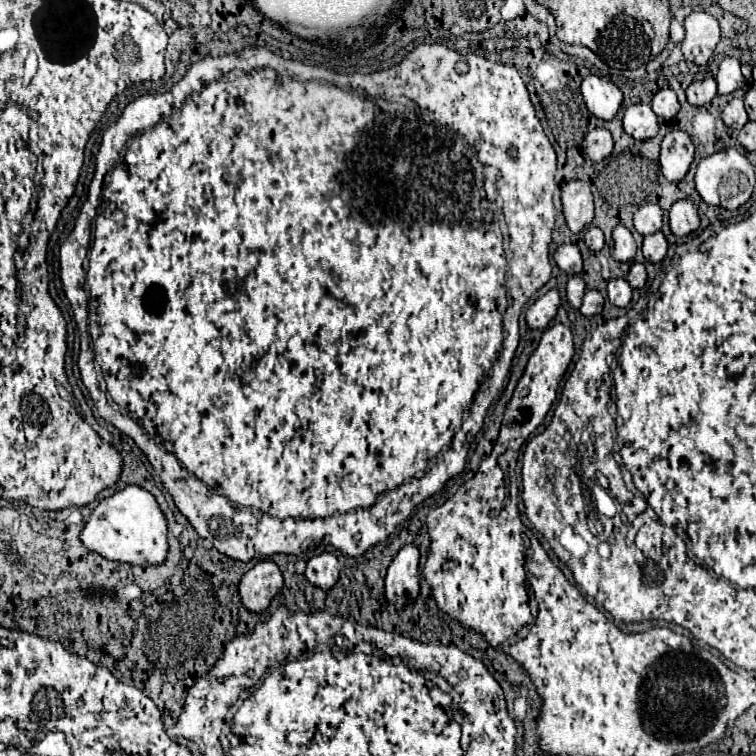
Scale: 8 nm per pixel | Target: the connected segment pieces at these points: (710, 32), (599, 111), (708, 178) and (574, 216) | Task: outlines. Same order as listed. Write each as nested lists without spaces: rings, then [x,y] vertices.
[[[693,12],[685,18],[685,32],[681,44],[685,60],[697,66],[707,64],[719,42],[719,22],[707,12]]]
[[[587,76],[583,80],[581,94],[587,110],[601,120],[613,120],[623,102],[623,94],[613,82],[601,80],[597,76]]]
[[[727,148],[723,152],[717,152],[717,154],[701,160],[701,164],[697,166],[697,172],[695,172],[695,186],[697,186],[697,192],[703,198],[703,202],[707,202],[709,206],[737,210],[753,194],[755,172],[753,172],[751,162],[741,152],[737,152],[735,148]]]
[[[571,180],[561,192],[563,214],[571,232],[583,232],[593,220],[593,196],[583,180]]]

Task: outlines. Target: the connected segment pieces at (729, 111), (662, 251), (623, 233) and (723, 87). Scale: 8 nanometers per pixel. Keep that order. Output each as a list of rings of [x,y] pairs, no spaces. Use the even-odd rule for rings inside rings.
[[[733,98],[733,100],[725,106],[721,118],[723,118],[723,122],[725,122],[729,128],[735,128],[735,130],[743,128],[743,126],[747,124],[747,112],[745,112],[745,108],[743,108],[743,100],[741,100],[741,98]]]
[[[655,232],[645,236],[643,240],[643,256],[647,262],[661,262],[667,256],[667,240],[663,236],[663,232]]]
[[[617,226],[613,230],[613,248],[611,248],[611,256],[617,262],[631,262],[635,258],[637,252],[637,244],[631,236],[631,232],[625,226]]]
[[[723,58],[719,72],[717,72],[717,84],[719,94],[731,94],[743,86],[743,74],[741,74],[741,62],[737,58]]]

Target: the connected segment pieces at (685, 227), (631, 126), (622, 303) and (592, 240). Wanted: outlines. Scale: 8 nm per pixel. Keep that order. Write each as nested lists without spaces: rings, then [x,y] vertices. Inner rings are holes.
[[[677,200],[669,212],[669,226],[675,236],[687,236],[699,228],[697,208],[689,200]]]
[[[633,104],[625,110],[623,128],[635,140],[649,140],[659,132],[659,120],[649,104]]]
[[[615,278],[615,280],[609,280],[609,300],[619,306],[619,308],[625,308],[629,302],[631,302],[631,286],[627,284],[627,280],[623,278]]]
[[[589,228],[589,230],[585,230],[585,244],[589,246],[589,250],[601,250],[603,248],[603,244],[605,244],[605,238],[603,238],[603,232],[599,230],[599,228]]]

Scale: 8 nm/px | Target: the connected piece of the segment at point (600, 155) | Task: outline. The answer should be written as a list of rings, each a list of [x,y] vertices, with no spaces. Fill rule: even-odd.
[[[595,128],[585,136],[585,150],[593,162],[601,162],[613,152],[613,138],[607,128]]]

